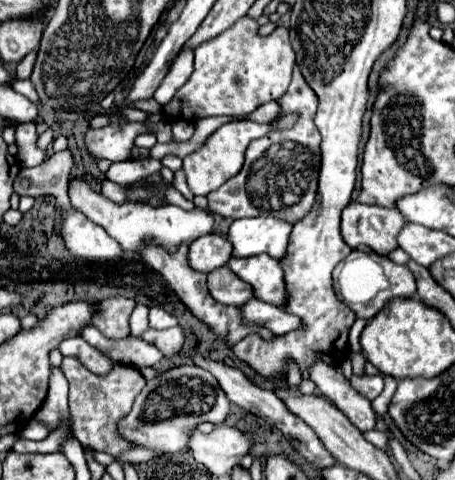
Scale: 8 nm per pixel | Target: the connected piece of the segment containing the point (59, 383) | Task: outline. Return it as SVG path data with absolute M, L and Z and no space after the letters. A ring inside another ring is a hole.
M53 368L51 382L49 382L49 396L45 398L45 404L37 410L33 416L37 422L47 424L51 430L57 424L71 424L71 414L67 406L67 380L59 368Z

